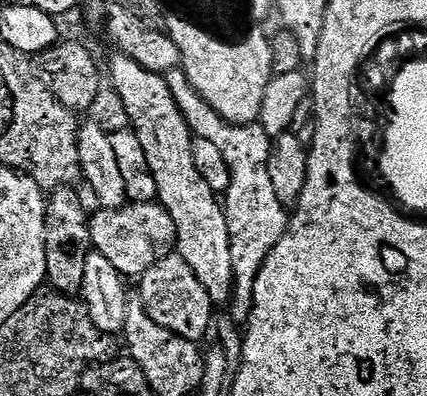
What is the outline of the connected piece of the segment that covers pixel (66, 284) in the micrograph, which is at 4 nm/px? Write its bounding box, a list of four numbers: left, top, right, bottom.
[44,187,92,294]

